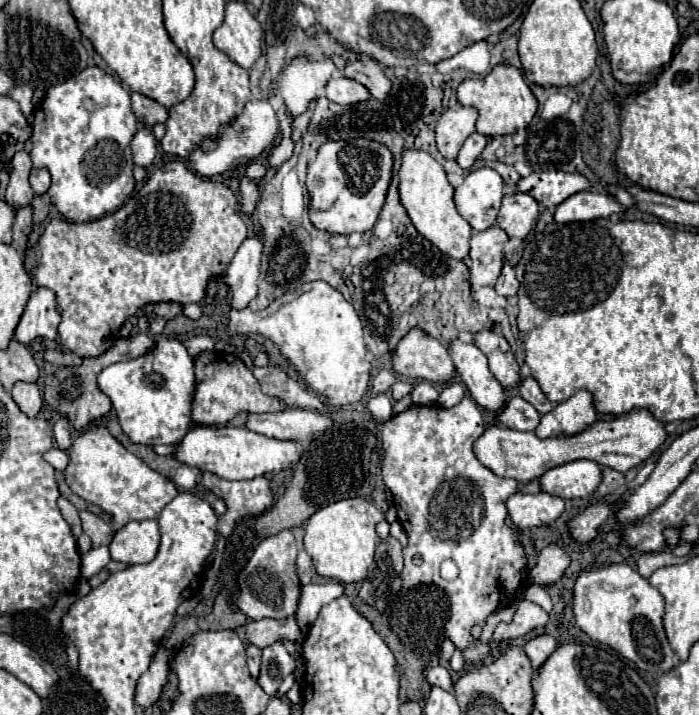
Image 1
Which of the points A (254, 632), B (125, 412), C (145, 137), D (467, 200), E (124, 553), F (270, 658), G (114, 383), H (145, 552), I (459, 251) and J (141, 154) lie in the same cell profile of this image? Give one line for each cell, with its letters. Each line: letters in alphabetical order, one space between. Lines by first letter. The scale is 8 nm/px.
A
B G
C J
D
E H
F
I

